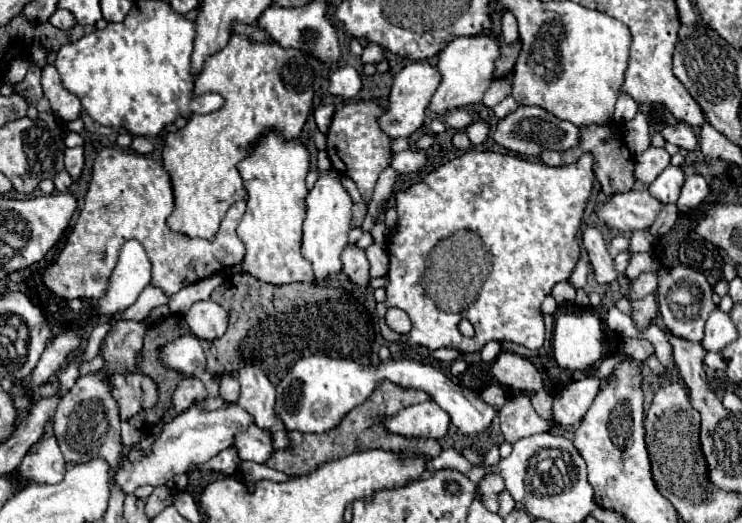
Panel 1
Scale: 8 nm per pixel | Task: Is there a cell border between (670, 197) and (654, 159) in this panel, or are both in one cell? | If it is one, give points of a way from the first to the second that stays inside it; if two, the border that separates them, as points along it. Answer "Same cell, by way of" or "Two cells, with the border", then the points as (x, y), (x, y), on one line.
Two cells, with the border (646, 188), (656, 180), (656, 177), (666, 167), (671, 165)

